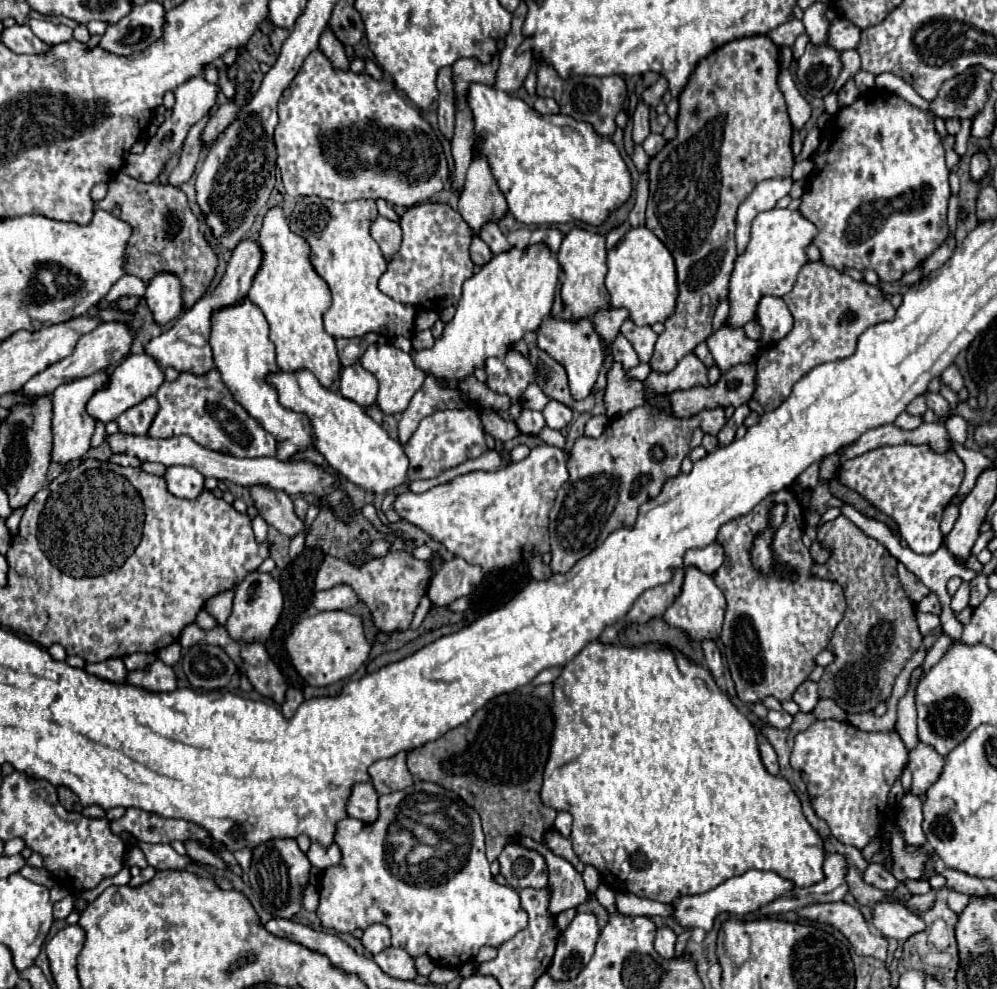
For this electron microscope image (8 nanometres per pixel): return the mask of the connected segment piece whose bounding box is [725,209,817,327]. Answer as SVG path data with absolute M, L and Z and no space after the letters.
M791 209L763 211L753 219L751 239L745 251L737 257L735 269L729 279L729 315L725 319L725 325L743 327L751 319L755 319L757 303L761 297L783 297L793 289L797 273L807 263L805 247L811 243L815 233L815 225L801 217L799 211Z

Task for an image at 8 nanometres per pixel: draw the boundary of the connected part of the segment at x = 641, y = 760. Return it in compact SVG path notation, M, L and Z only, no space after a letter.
M599 641L589 643L573 661L563 667L561 677L553 683L553 717L555 731L551 741L549 761L545 765L545 781L541 789L541 799L547 807L555 811L565 809L573 817L571 843L573 851L585 865L593 865L601 873L603 885L611 891L629 891L639 897L657 899L659 903L671 903L681 895L699 895L705 893L723 881L743 875L749 869L773 871L783 879L795 883L795 887L809 887L823 881L823 861L825 849L819 833L807 823L801 801L793 793L787 779L781 775L771 775L759 757L757 731L753 723L737 711L727 695L719 691L711 673L705 667L699 667L685 659L679 651L669 649L659 643L647 643L641 647L621 647L621 645L603 645Z

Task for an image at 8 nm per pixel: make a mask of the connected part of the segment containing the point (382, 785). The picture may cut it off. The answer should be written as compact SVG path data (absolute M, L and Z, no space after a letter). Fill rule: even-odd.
M401 751L395 757L379 759L369 767L371 783L379 795L401 791L413 783L413 775L407 769L407 753Z

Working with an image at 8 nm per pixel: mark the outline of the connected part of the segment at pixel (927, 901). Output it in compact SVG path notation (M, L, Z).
M931 889L931 891L925 893L925 895L913 895L913 897L905 903L905 907L919 909L919 913L923 913L923 911L927 911L927 907L931 907L931 903L935 903L937 895L939 895L937 889Z

